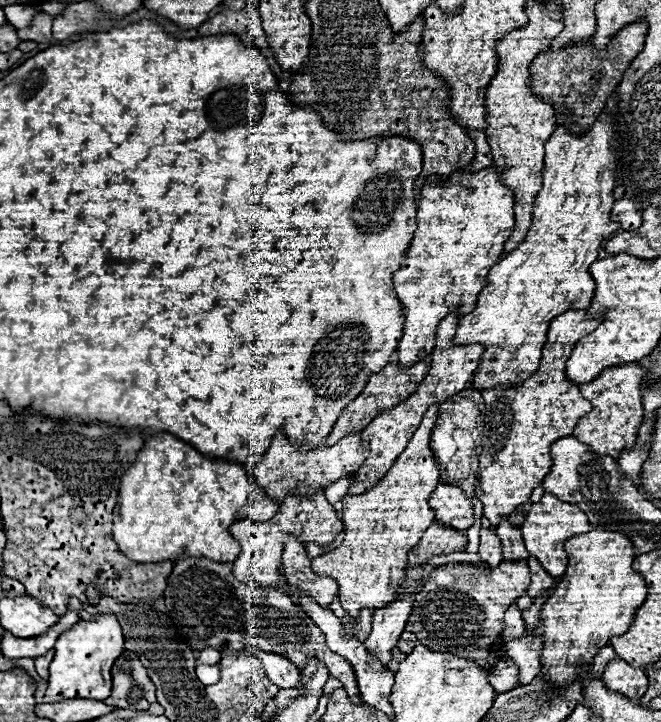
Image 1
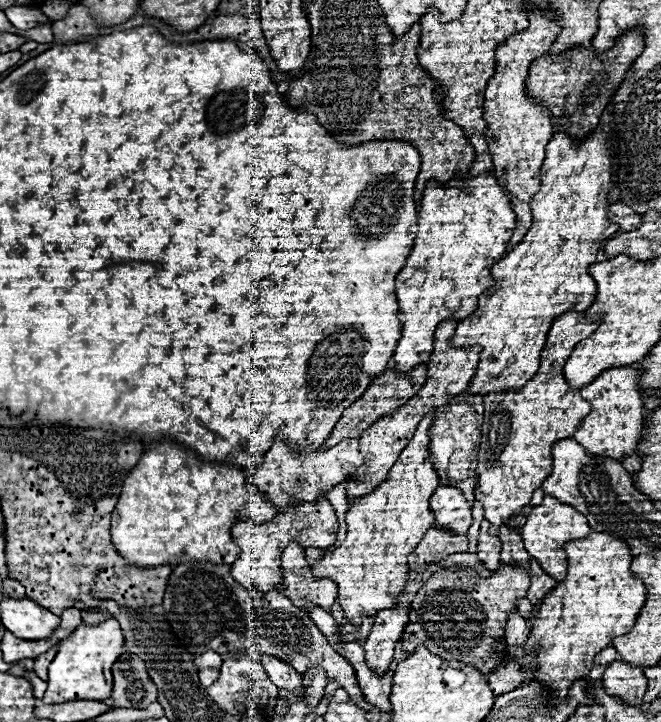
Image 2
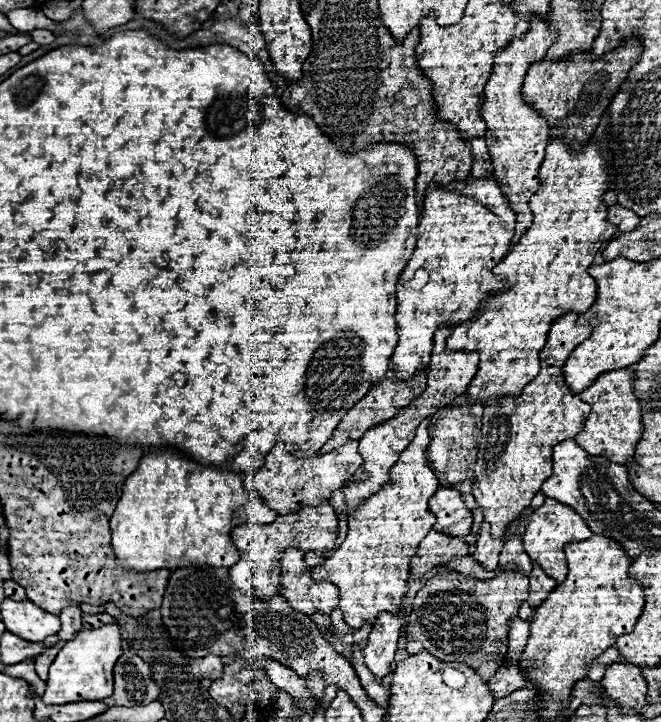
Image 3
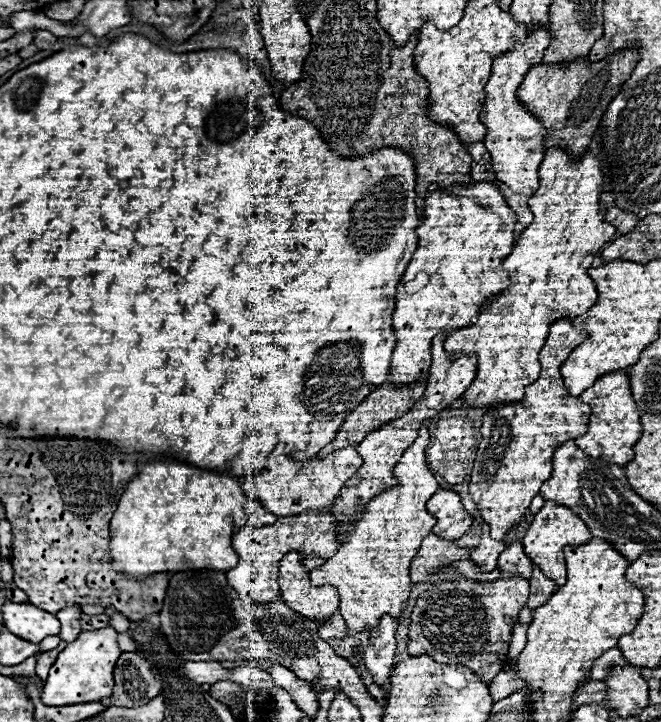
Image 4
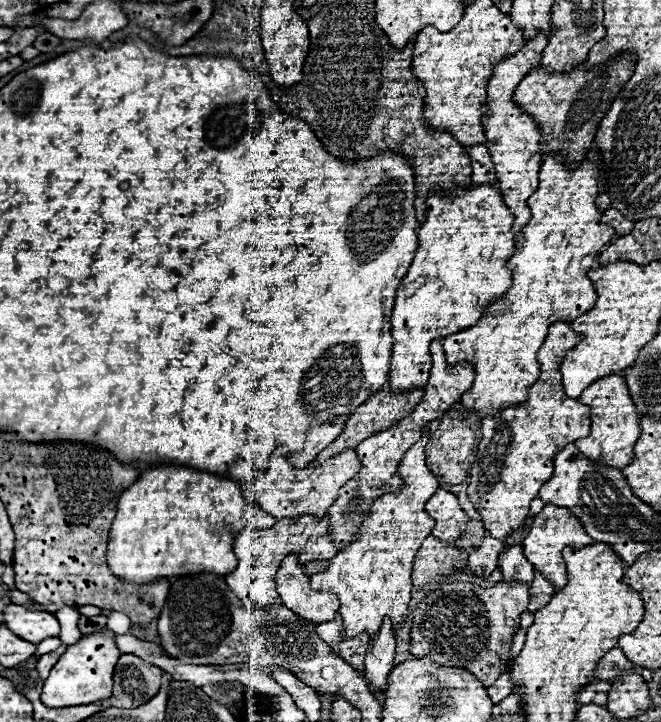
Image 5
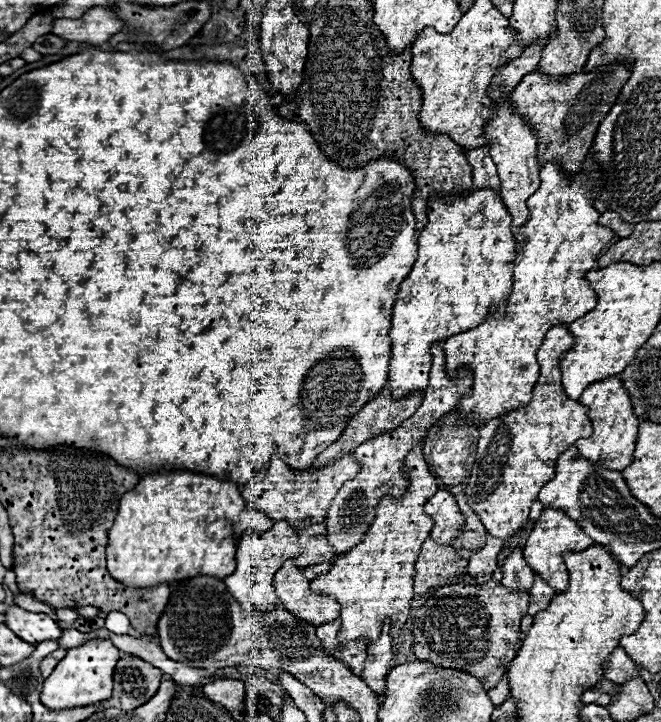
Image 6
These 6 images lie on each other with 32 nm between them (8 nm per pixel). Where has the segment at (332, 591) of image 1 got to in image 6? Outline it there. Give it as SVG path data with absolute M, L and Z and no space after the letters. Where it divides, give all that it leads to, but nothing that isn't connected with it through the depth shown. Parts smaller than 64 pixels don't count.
M294 560L284 562L284 566L280 568L280 572L276 572L276 576L274 576L274 588L276 588L278 600L282 602L282 606L284 606L290 614L294 614L294 616L300 618L300 620L306 620L306 622L312 624L312 626L322 626L322 624L334 622L334 620L340 616L340 604L336 602L336 598L334 598L334 596L314 594L314 592L310 592L308 584L310 584L310 582L302 576L302 570L294 566Z

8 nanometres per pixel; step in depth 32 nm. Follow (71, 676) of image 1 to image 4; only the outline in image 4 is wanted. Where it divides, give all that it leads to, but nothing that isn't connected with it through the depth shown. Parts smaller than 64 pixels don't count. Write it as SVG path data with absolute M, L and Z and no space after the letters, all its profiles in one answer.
M100 628L94 632L80 632L76 642L70 642L64 652L58 654L56 664L50 668L50 676L44 682L42 702L48 706L68 706L68 704L86 704L100 702L102 698L112 696L112 672L116 660L120 658L118 632L114 628Z

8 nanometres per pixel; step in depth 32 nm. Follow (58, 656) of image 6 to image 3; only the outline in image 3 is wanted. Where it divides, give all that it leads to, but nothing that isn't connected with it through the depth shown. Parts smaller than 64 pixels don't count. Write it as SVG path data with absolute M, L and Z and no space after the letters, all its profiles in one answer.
M48 648L46 652L42 652L40 656L36 656L36 674L46 680L48 678L48 668L52 664L52 660L56 658L56 654L60 652L60 648Z

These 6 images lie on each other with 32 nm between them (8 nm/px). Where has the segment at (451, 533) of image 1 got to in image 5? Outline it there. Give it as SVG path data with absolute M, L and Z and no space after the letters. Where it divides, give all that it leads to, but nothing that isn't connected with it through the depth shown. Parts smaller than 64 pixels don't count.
M428 536L422 542L422 548L414 560L414 572L412 572L414 588L420 590L432 584L440 584L438 578L452 576L456 570L462 570L464 564L466 554L462 554L448 542L440 542Z

